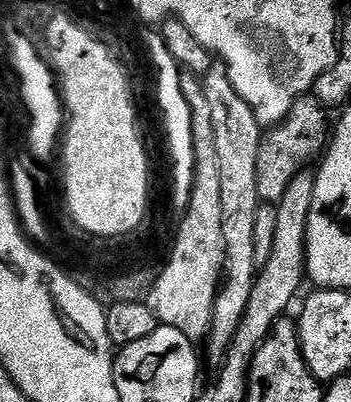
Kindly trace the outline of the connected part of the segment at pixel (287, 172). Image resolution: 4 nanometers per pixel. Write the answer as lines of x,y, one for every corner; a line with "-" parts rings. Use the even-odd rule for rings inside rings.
310,93
295,103
291,113
283,122
270,126
262,134
259,145
259,165
255,173
255,185
259,185
262,204
277,204
283,197
283,193
287,193
287,185
291,185
291,181
295,181
297,174
310,166
309,162
313,158
316,160
326,150
331,138
329,115
330,112
317,100
317,96

